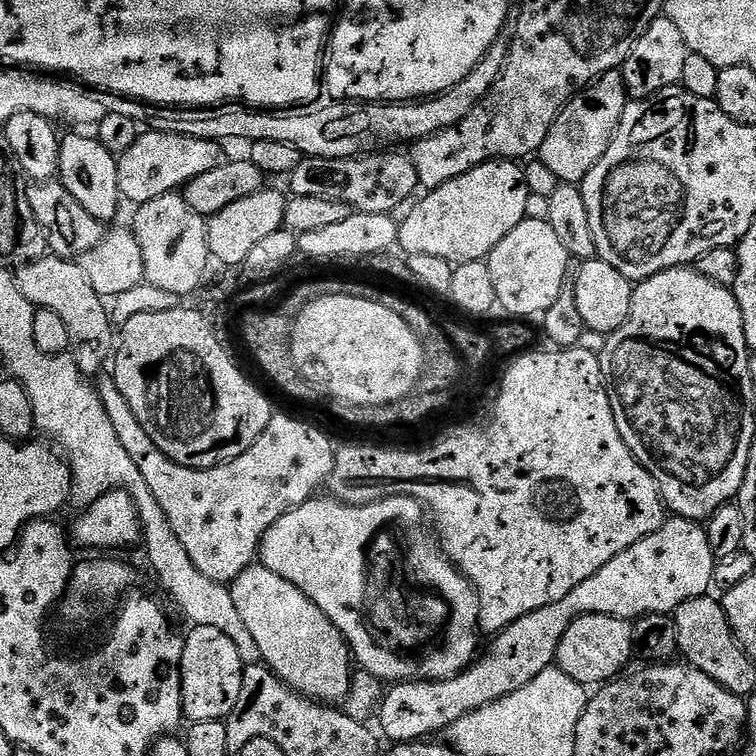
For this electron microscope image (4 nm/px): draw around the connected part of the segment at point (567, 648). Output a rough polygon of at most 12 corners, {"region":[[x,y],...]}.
{"region":[[594,614],[558,642],[555,667],[603,686],[633,659],[632,624]]}

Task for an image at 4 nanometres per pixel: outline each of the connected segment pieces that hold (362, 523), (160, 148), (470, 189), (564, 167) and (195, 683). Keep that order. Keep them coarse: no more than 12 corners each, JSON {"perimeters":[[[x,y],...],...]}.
{"perimeters":[[[412,496],[307,500],[259,563],[381,682],[478,655],[476,590]],[[141,131],[119,153],[132,206],[226,163],[219,140]],[[519,163],[431,189],[399,221],[408,256],[484,260],[526,219]],[[619,71],[561,110],[539,160],[579,185],[606,154],[628,103]],[[195,626],[180,663],[184,715],[227,721],[245,662],[222,630]]]}

